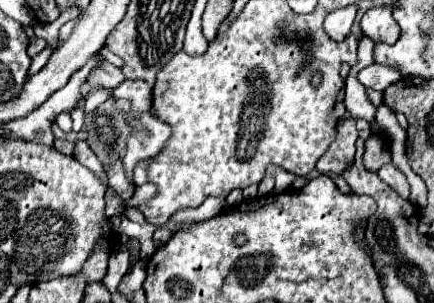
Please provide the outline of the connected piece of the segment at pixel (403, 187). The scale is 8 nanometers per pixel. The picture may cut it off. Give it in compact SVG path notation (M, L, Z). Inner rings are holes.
M394 163L384 165L384 167L378 171L378 177L380 177L386 185L390 185L394 191L400 193L402 198L409 199L410 186L406 177L404 177L404 173L402 173L398 167L394 167Z

